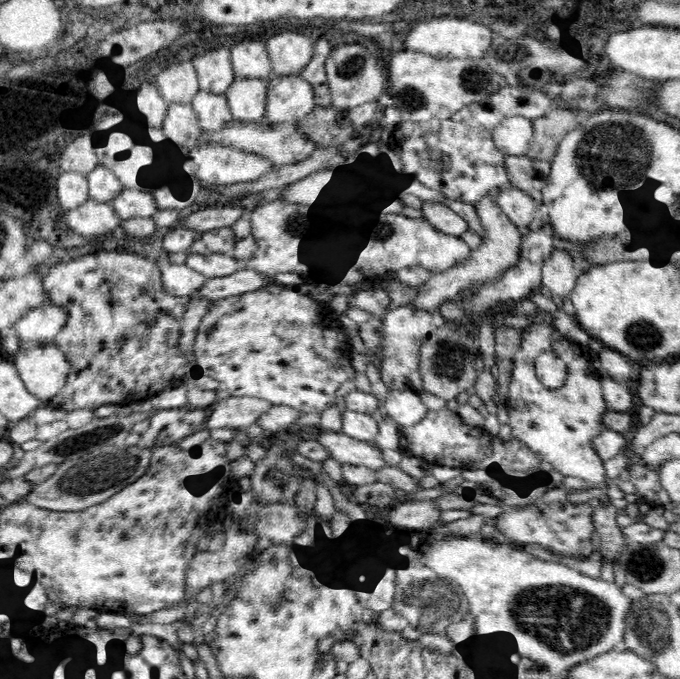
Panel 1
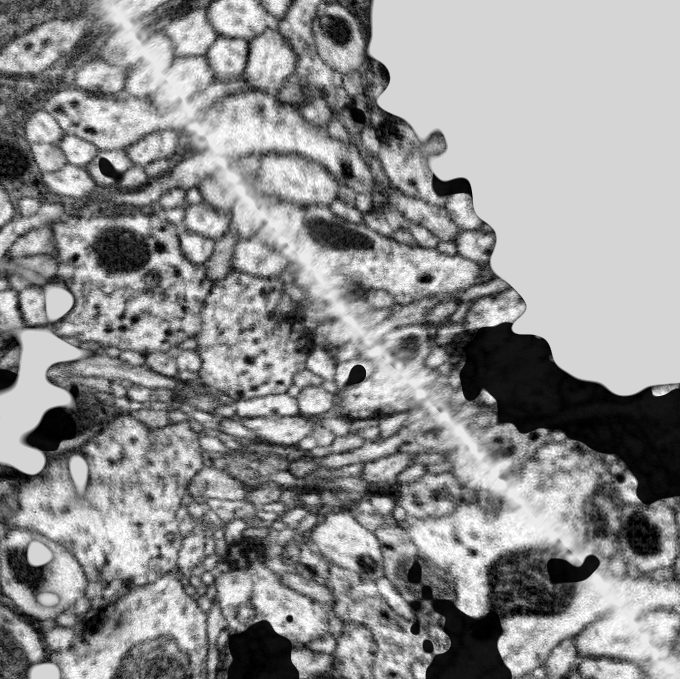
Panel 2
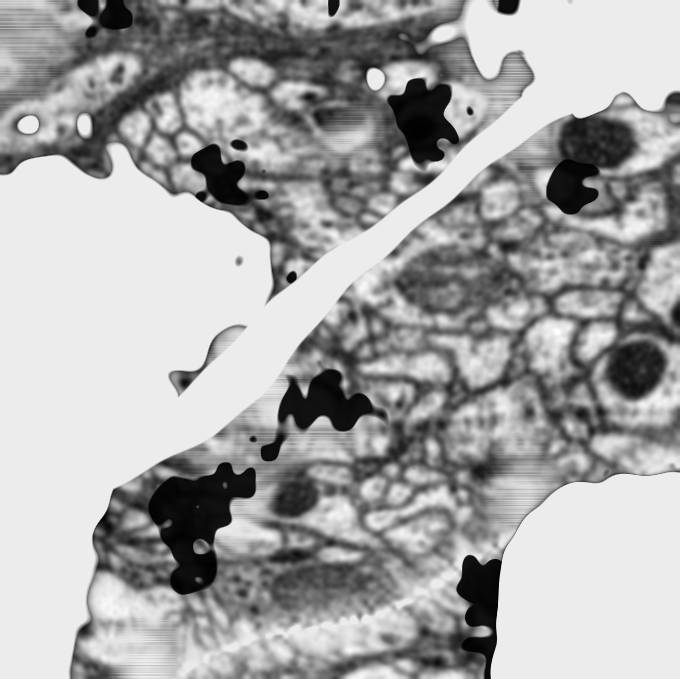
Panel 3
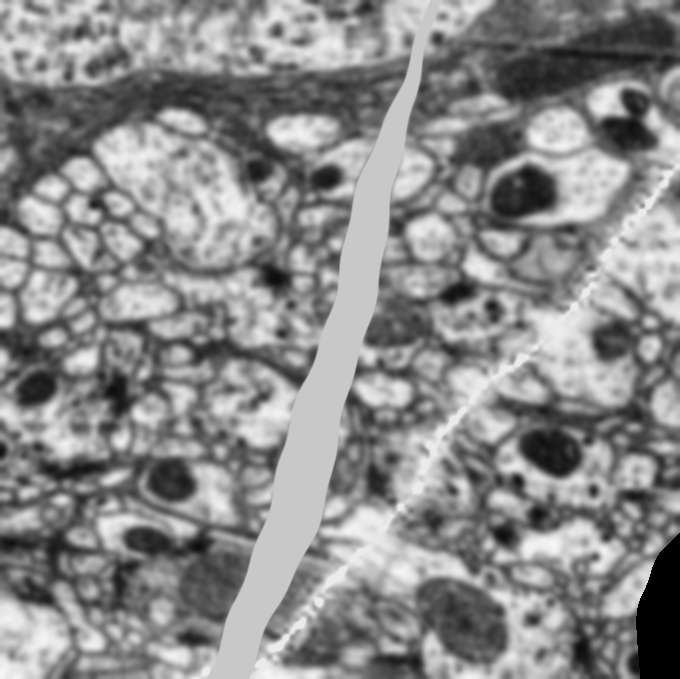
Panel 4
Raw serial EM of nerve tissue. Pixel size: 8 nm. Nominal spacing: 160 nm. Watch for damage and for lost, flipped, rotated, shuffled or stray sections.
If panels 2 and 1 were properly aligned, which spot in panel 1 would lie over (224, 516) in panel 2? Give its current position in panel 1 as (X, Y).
(240, 576)

